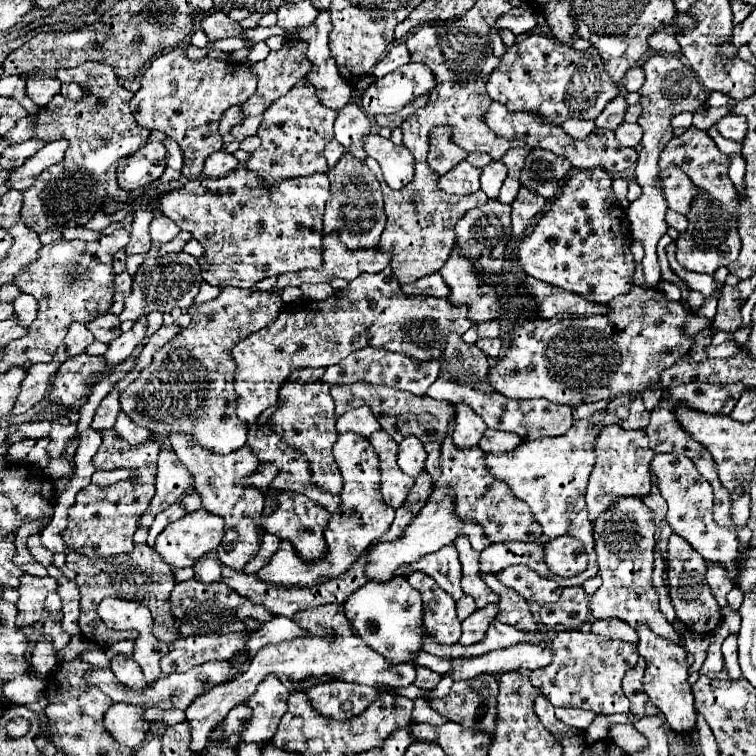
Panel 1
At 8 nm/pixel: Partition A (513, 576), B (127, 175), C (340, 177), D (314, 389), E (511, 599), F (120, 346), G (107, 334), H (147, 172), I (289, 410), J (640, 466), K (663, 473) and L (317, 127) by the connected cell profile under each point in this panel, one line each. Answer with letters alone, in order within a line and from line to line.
A
B H
C
D I
E
F
G
J
K
L

